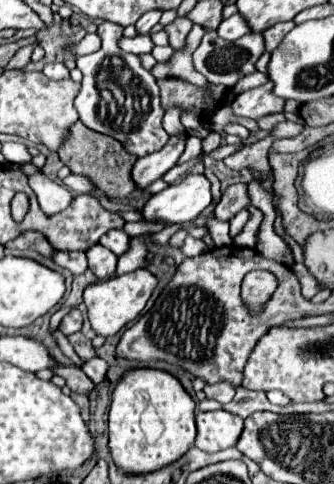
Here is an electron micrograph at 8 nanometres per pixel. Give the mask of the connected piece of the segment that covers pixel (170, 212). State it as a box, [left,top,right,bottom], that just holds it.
[143,174,211,222]

